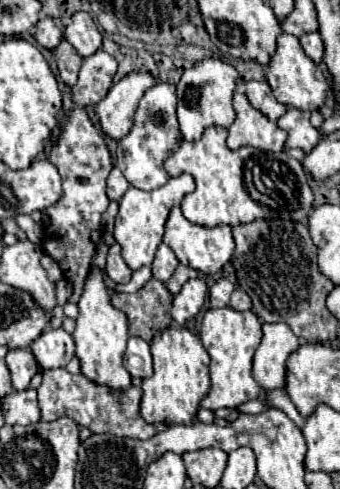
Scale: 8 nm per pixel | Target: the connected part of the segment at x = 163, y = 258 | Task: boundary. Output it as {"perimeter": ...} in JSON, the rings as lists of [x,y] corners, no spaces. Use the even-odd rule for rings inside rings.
{"perimeter":[[[161,243],[159,249],[157,249],[157,255],[155,255],[155,261],[153,261],[153,277],[161,283],[167,283],[173,275],[173,271],[177,269],[179,261],[175,257],[175,253],[165,245]]]}

